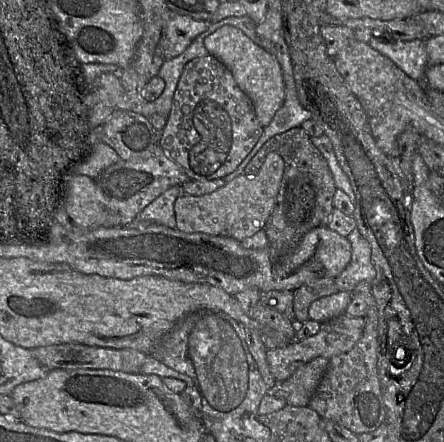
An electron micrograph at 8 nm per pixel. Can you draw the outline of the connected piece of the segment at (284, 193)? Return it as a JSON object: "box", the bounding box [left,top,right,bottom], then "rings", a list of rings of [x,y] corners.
{"box":[244,127,335,256],"rings":[[[301,127],[274,135],[253,156],[244,168],[244,174],[256,172],[270,152],[278,153],[284,161],[284,171],[273,208],[263,227],[272,256],[287,254],[309,230],[326,226],[333,210],[335,183],[325,158]]]}

